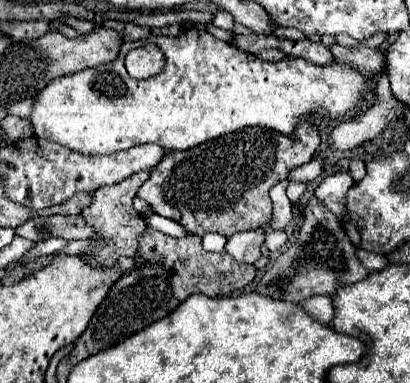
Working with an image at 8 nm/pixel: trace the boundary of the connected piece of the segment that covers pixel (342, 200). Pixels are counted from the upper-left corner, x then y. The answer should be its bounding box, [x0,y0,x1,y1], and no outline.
[314,173,354,223]

